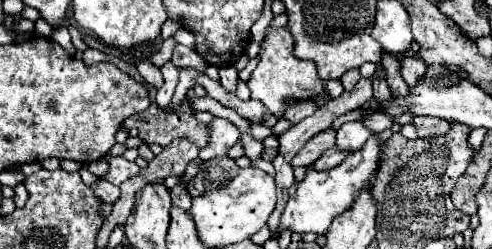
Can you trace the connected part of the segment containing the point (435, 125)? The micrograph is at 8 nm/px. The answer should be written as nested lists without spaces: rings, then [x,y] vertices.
[[[415,116],[411,122],[417,130],[419,138],[429,138],[435,134],[443,134],[449,130],[449,122],[441,120],[441,118],[433,118],[433,116]]]

